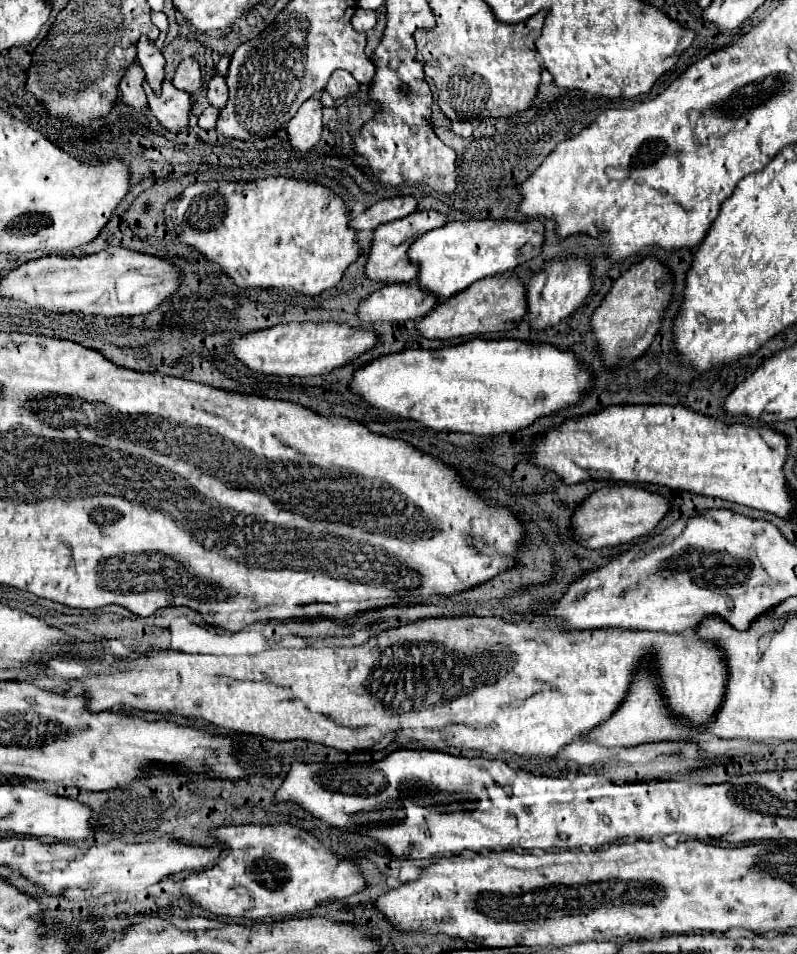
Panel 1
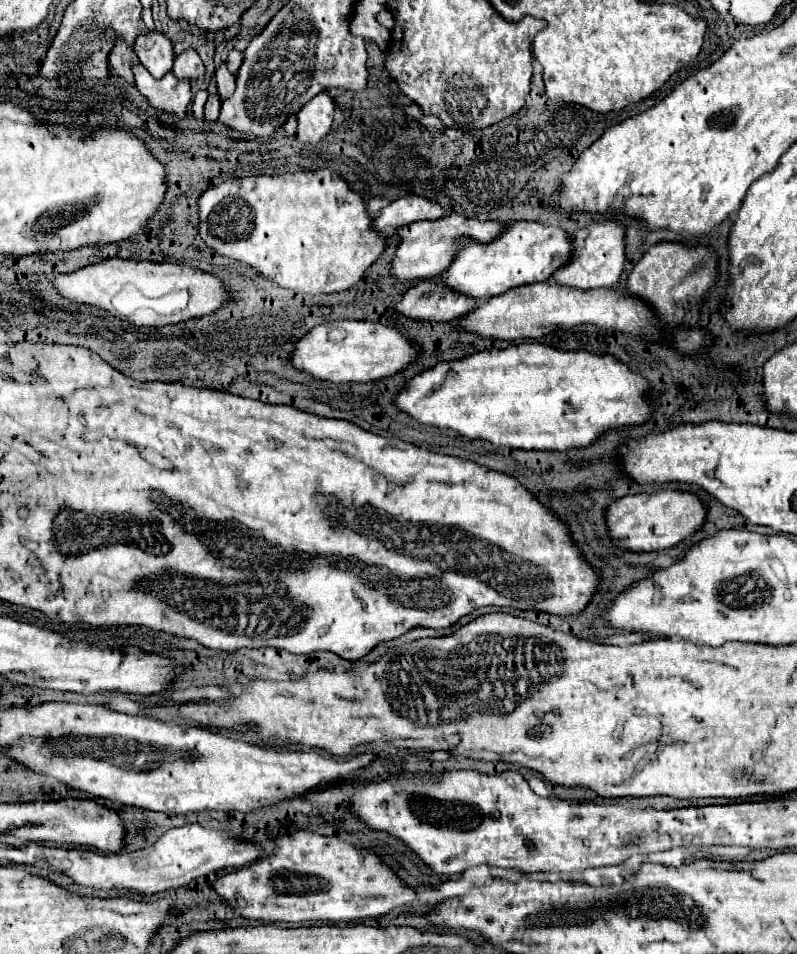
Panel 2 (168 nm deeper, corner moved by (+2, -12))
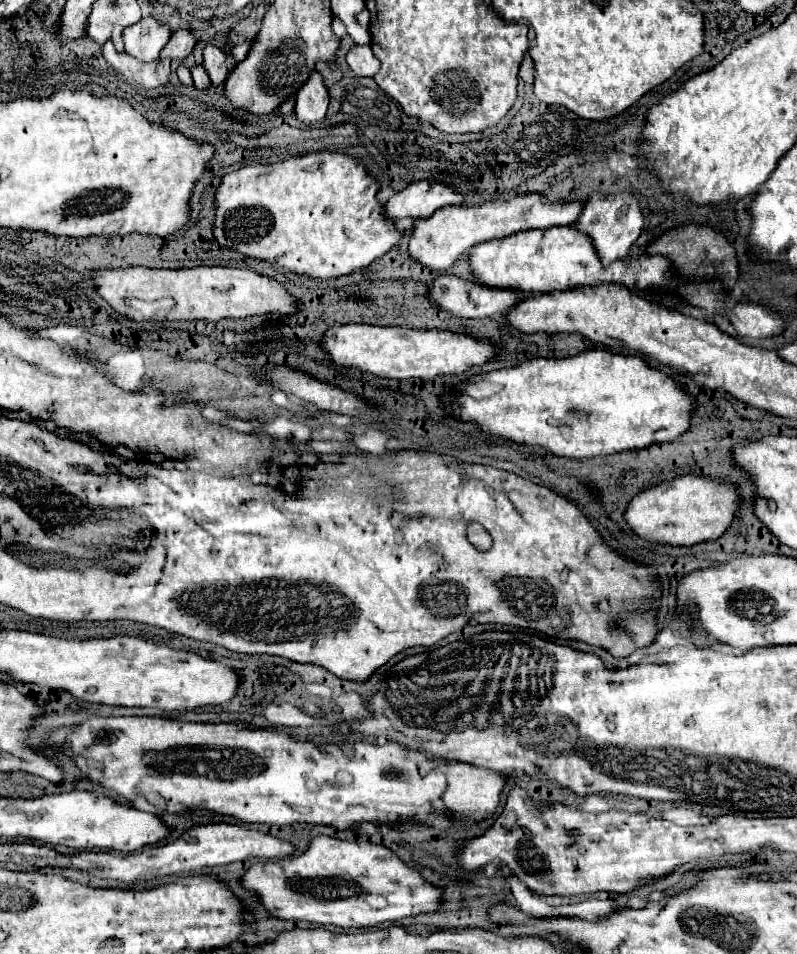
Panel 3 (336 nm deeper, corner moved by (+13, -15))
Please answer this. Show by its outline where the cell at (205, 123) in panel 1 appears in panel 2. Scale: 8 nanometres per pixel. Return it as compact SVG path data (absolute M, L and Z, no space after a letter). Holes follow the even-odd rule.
M215 93L215 95L211 95L211 97L207 99L207 103L205 103L205 119L207 119L207 121L217 121L217 117L219 117L219 107L221 107L221 99L219 99L219 95Z

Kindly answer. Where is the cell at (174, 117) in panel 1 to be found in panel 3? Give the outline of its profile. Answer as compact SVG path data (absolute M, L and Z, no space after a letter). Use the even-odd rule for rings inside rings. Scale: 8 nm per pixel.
M106 42L102 46L104 58L112 64L114 70L124 74L126 78L142 84L144 88L158 88L170 82L170 60L156 60L156 64L144 64L126 52L116 52L112 42Z

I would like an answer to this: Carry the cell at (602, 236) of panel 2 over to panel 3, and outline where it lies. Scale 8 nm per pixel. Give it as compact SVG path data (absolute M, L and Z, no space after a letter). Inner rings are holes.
M592 194L582 208L582 214L576 222L576 228L590 236L594 250L600 258L602 266L610 266L612 262L618 262L626 258L630 246L636 242L644 226L642 212L638 208L638 202L634 200L632 194L616 194L616 196L602 196L602 194Z

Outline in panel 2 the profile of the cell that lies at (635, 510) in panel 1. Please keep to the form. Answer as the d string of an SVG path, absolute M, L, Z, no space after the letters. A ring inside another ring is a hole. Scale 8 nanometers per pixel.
M657 489L655 493L627 495L607 509L607 525L613 541L631 551L659 551L679 545L695 535L707 521L707 505L693 491Z

